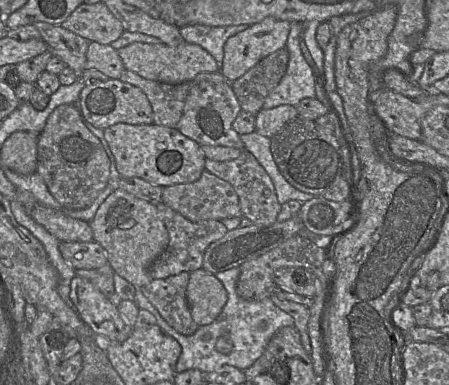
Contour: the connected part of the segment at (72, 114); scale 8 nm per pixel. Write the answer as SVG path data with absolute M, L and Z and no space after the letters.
M75 104L56 107L38 139L37 172L63 209L90 206L109 184L110 160L100 140L86 127Z

